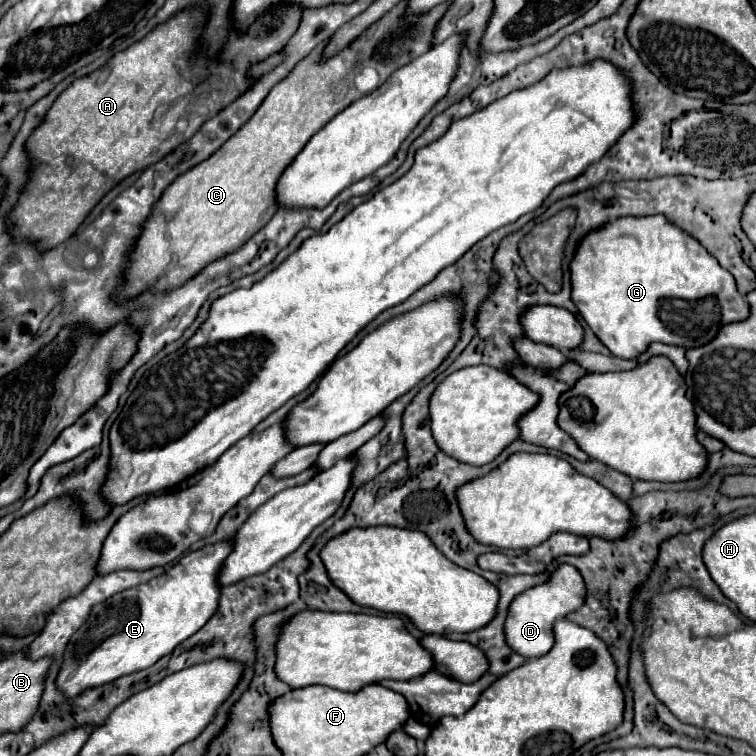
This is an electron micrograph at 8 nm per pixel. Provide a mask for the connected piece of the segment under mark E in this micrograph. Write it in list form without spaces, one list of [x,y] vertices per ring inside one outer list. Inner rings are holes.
[[[231,538],[217,542],[217,544],[209,544],[197,552],[189,552],[175,566],[171,566],[165,574],[149,580],[147,584],[117,592],[111,598],[107,598],[105,602],[95,604],[91,608],[89,618],[71,636],[71,640],[63,652],[63,662],[61,662],[57,680],[55,680],[59,692],[67,698],[69,696],[77,698],[81,692],[85,692],[89,688],[97,688],[97,686],[109,684],[121,676],[145,670],[145,668],[153,666],[159,658],[171,654],[183,640],[187,640],[189,636],[199,632],[205,626],[205,622],[213,616],[213,612],[217,610],[217,602],[219,602],[219,594],[221,594],[219,584],[217,584],[217,574],[219,574],[219,568],[223,564],[223,560],[227,558],[229,550],[231,550]]]

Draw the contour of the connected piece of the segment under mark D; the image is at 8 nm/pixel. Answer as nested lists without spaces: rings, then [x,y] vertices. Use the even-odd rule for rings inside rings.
[[[559,564],[559,568],[549,576],[547,582],[527,588],[509,606],[507,620],[505,620],[505,640],[511,650],[519,652],[523,658],[539,658],[547,654],[553,646],[553,622],[565,618],[569,612],[579,608],[585,600],[585,584],[579,572],[569,564]]]

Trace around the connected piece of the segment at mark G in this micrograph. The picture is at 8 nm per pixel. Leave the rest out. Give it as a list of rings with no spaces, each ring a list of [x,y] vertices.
[[[663,214],[613,218],[597,230],[585,234],[569,264],[571,300],[595,336],[619,358],[635,358],[651,342],[697,348],[713,340],[721,324],[745,320],[747,300],[737,292],[735,278],[727,272],[705,246],[671,224]]]

